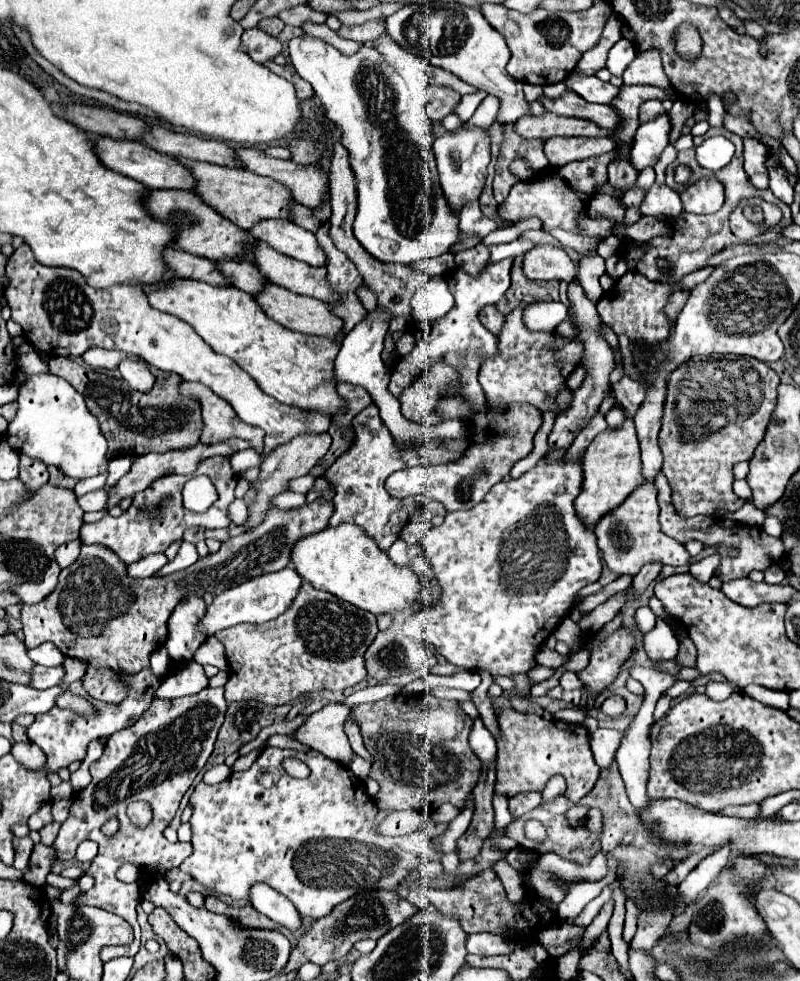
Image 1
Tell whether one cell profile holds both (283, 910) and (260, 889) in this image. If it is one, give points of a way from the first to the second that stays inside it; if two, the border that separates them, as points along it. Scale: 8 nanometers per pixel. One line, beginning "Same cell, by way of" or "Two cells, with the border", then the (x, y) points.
Same cell, by way of (267, 906)

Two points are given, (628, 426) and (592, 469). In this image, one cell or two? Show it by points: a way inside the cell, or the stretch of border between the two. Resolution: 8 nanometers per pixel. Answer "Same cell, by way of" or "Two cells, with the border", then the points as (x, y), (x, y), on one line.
Same cell, by way of (597, 461)

